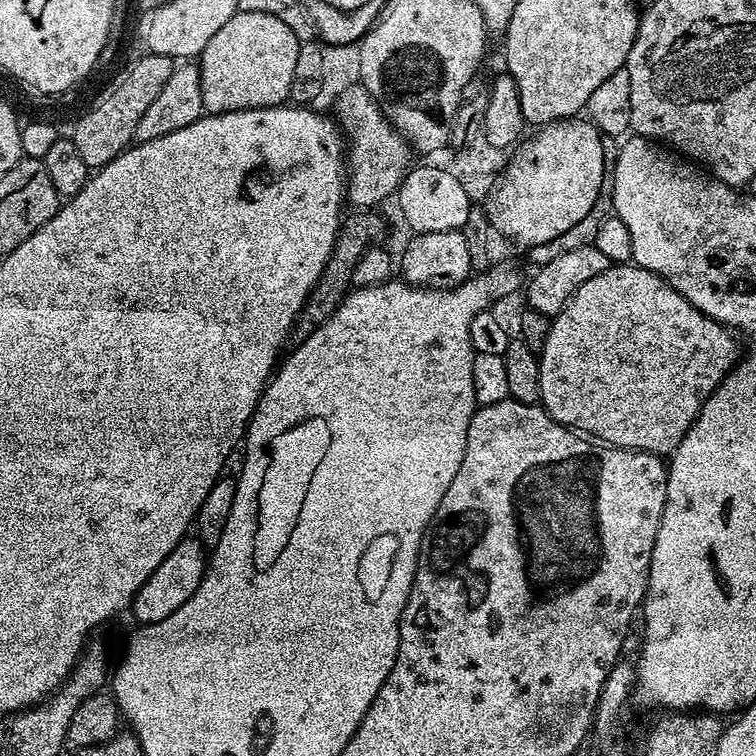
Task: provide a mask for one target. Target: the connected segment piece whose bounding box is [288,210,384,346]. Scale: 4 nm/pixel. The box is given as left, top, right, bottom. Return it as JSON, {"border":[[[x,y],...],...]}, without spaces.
{"border":[[[356,210],[353,213],[353,216],[343,217],[340,233],[334,242],[334,250],[330,250],[330,258],[326,262],[326,270],[322,270],[322,278],[318,278],[314,290],[308,296],[308,301],[298,314],[296,324],[288,336],[289,345],[295,346],[306,342],[306,338],[310,338],[310,334],[314,334],[314,330],[322,326],[322,322],[326,322],[326,318],[330,318],[334,310],[338,310],[340,303],[346,299],[349,292],[353,291],[352,275],[354,266],[358,266],[358,258],[362,258],[364,251],[373,247],[375,240],[372,239],[384,228],[384,220],[379,216],[379,211]]]}

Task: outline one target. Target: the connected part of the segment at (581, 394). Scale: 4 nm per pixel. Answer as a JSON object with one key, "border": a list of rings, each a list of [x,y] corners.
{"border":[[[634,262],[611,265],[602,274],[598,274],[598,278],[590,278],[590,282],[582,282],[582,286],[578,286],[570,302],[554,317],[551,324],[552,329],[549,330],[548,337],[544,340],[544,349],[539,349],[538,352],[542,374],[540,404],[550,414],[550,418],[554,418],[559,424],[564,424],[585,437],[611,444],[613,448],[629,448],[635,452],[654,452],[661,458],[667,457],[676,449],[678,442],[686,434],[686,430],[690,430],[690,426],[698,418],[702,406],[708,401],[712,391],[736,367],[738,357],[742,352],[742,348],[736,345],[735,338],[737,337],[733,329],[725,328],[714,318],[702,314],[702,310],[695,308],[685,296],[678,294],[678,290],[674,290],[658,274],[639,268]]]}

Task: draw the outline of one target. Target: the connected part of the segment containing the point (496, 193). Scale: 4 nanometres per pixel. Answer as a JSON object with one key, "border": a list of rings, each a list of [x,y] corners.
{"border":[[[587,118],[553,120],[551,124],[537,127],[533,132],[536,133],[532,137],[529,135],[515,145],[514,151],[507,157],[504,168],[492,181],[492,188],[482,204],[489,222],[492,223],[493,233],[506,237],[513,245],[525,244],[528,248],[548,244],[551,240],[566,235],[575,224],[582,223],[591,214],[600,191],[603,188],[605,191],[606,188],[603,144],[605,141],[591,120]]]}

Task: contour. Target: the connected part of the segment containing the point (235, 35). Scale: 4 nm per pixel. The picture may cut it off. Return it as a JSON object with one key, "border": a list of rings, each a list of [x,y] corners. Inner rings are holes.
{"border":[[[236,12],[234,18],[206,42],[206,50],[198,57],[205,113],[283,105],[290,94],[290,78],[301,43],[294,30],[290,30],[282,18],[274,18],[274,14]]]}

